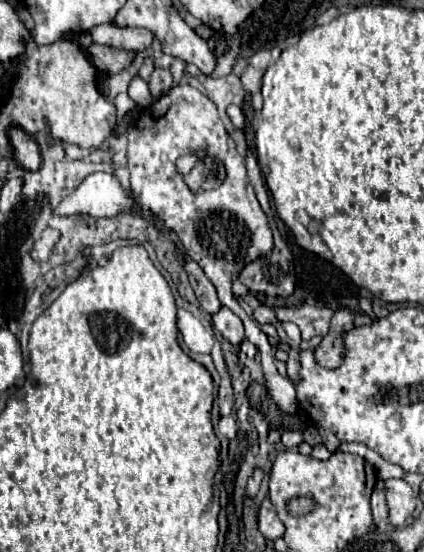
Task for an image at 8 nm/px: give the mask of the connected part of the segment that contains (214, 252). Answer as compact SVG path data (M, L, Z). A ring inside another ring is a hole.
M183 84L171 88L169 94L163 94L155 104L143 110L137 126L129 130L127 162L131 170L131 194L135 196L135 202L141 208L155 212L155 216L165 220L165 224L177 232L187 254L203 268L205 276L213 282L221 304L233 310L243 320L245 336L259 348L265 372L265 386L273 402L281 410L293 414L297 410L295 386L287 378L277 374L277 368L273 364L273 350L267 336L257 328L257 324L245 314L245 310L231 294L231 280L241 272L243 264L271 252L273 236L269 222L249 184L245 160L237 154L235 142L227 136L215 104L193 86ZM199 146L211 146L211 154L217 156L227 170L227 180L217 190L203 192L203 196L191 194L187 184L183 182L183 176L179 176L175 170L175 160L183 154L197 150Z

